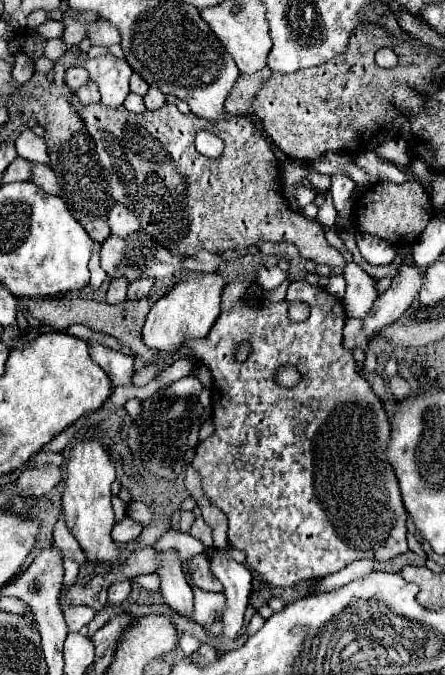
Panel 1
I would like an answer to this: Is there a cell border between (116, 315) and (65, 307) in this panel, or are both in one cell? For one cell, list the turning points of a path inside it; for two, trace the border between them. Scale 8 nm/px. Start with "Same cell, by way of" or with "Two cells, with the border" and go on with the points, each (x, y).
Same cell, by way of (88, 307)

